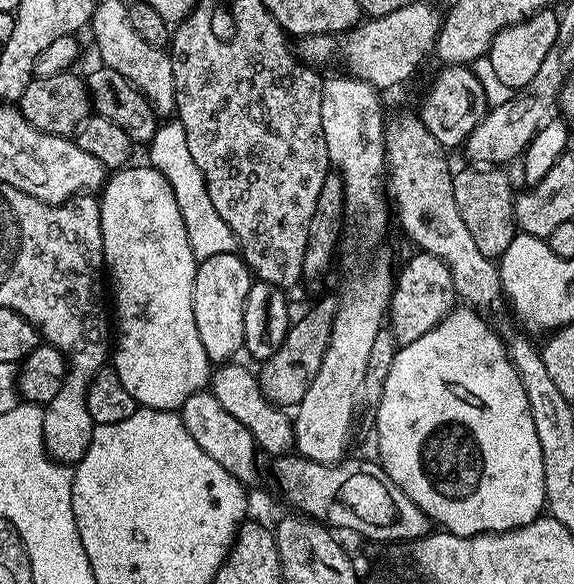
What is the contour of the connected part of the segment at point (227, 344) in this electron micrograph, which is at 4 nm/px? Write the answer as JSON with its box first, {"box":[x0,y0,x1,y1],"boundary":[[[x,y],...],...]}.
{"box":[192,253,254,365],"boundary":[[[218,253],[218,257],[206,257],[199,260],[196,276],[194,277],[194,293],[192,304],[194,305],[194,325],[198,325],[198,337],[202,337],[202,349],[206,349],[209,360],[219,365],[229,362],[232,355],[244,346],[244,334],[242,333],[242,309],[246,309],[246,293],[250,293],[254,276],[248,269],[247,263],[236,253]]]}

